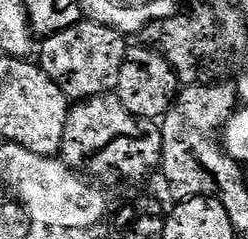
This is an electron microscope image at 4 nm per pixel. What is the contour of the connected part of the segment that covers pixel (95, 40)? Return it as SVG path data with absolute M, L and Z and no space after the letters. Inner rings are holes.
M84 20L73 26L67 36L63 33L53 34L45 41L48 43L44 46L42 67L69 99L83 100L106 94L115 91L118 84L118 72L126 53L123 41L125 39L119 33L110 32L109 27Z

